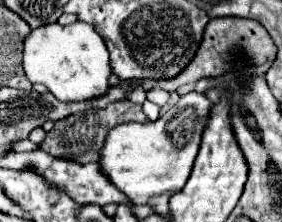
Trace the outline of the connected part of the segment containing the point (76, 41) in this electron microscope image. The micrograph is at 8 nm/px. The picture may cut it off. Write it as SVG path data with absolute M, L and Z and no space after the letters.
M75 21L71 25L41 25L31 29L23 45L23 69L27 79L31 83L45 85L55 97L59 97L59 101L83 101L107 91L107 79L111 75L109 51L93 25L83 21Z

